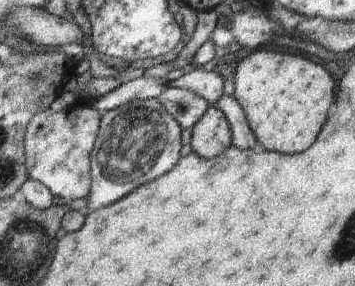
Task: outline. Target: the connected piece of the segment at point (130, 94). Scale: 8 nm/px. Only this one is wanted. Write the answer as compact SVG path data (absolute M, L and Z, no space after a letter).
M138 77L119 85L105 95L99 96L93 107L100 115L103 115L109 110L124 106L127 102L132 102L136 99L156 99L164 92L166 87L162 78Z

